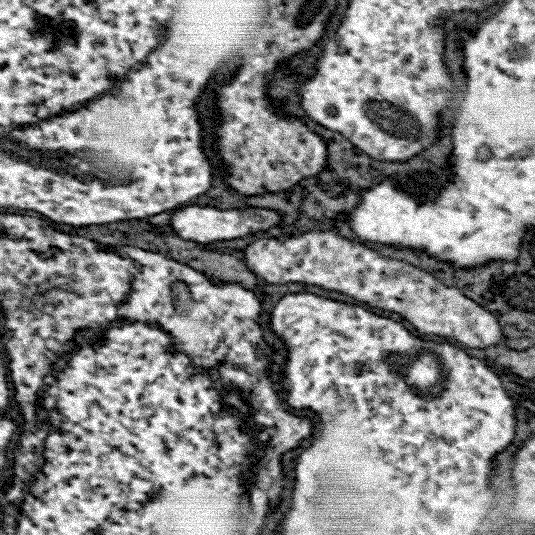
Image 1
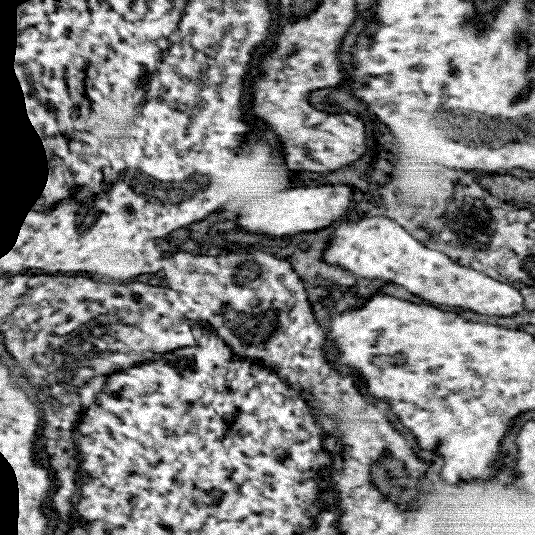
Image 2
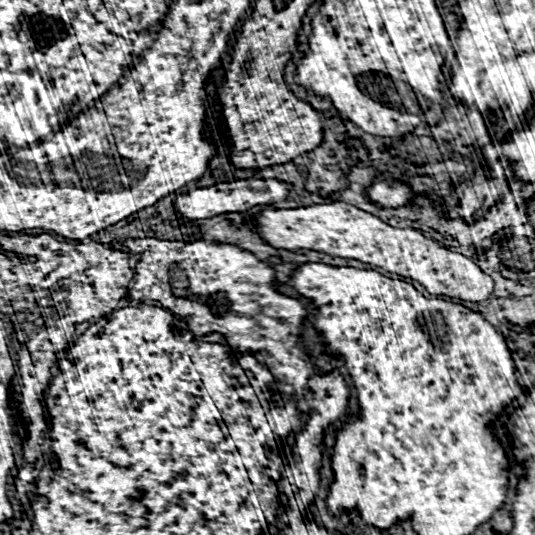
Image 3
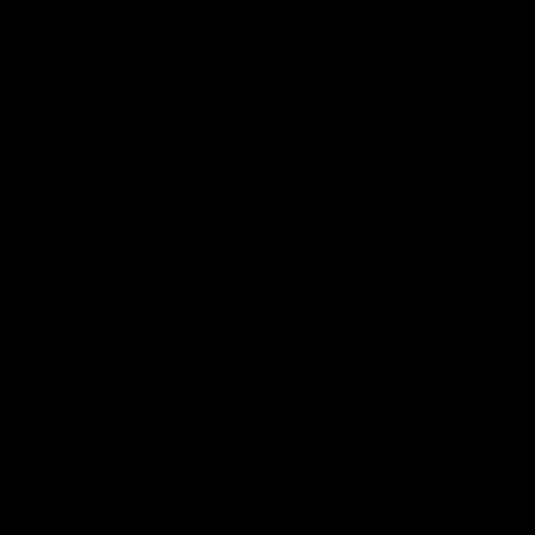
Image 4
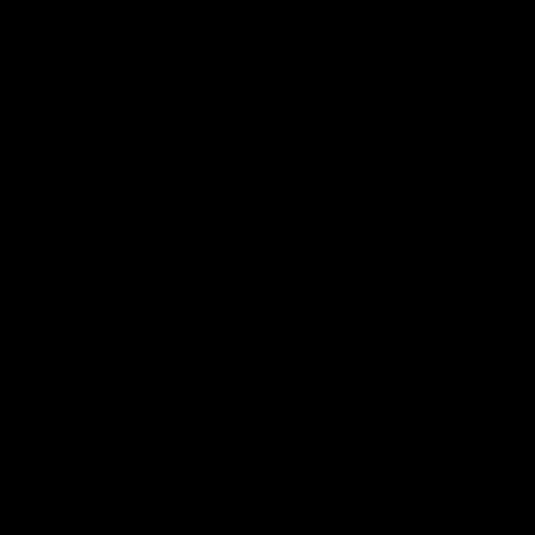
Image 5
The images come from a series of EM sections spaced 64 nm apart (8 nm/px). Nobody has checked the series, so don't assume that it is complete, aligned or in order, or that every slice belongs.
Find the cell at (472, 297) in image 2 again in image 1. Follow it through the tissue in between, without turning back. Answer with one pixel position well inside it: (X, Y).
(327, 261)

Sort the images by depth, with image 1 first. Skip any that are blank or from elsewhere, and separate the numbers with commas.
1, 3, 2

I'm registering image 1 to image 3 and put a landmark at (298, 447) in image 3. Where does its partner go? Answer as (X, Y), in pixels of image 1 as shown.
(272, 471)

